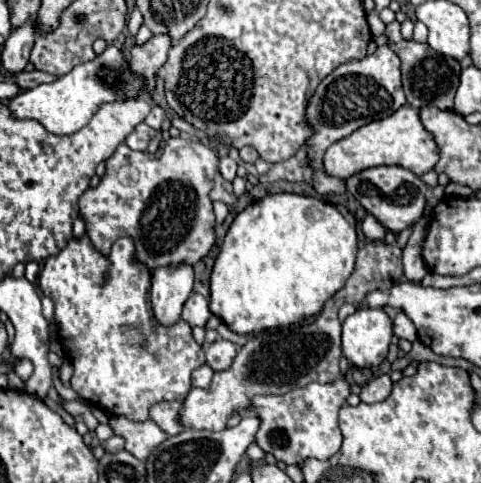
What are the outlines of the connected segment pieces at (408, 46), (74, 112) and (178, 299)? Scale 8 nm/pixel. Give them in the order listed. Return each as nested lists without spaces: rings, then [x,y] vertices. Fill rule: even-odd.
[[[393,21],[385,27],[385,35],[389,39],[389,47],[399,55],[401,59],[401,73],[403,73],[403,91],[407,95],[409,105],[423,107],[423,105],[435,105],[439,109],[453,109],[453,95],[459,85],[459,73],[461,67],[453,57],[445,57],[437,51],[433,51],[427,43],[417,43],[413,39],[403,39],[399,31],[399,21]]]
[[[109,45],[103,55],[95,57],[89,63],[77,65],[71,73],[59,77],[57,81],[37,85],[35,89],[29,91],[21,91],[17,97],[9,101],[7,107],[13,119],[35,119],[49,133],[71,135],[91,121],[99,105],[123,97],[137,97],[139,87],[141,87],[141,79],[129,71],[127,59],[121,55],[121,51],[115,45]]]
[[[165,265],[151,271],[153,287],[151,287],[151,303],[159,323],[171,325],[181,317],[183,303],[193,291],[193,267]]]

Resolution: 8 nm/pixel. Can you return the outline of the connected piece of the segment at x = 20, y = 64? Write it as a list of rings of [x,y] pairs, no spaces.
[[[31,19],[23,27],[11,31],[11,35],[5,41],[3,51],[1,51],[1,67],[7,73],[17,75],[17,73],[21,73],[25,69],[25,65],[29,63],[29,53],[31,53],[35,35],[37,35],[35,19]]]

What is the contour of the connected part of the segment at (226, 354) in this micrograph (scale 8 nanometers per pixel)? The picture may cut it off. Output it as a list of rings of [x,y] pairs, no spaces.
[[[217,339],[211,345],[205,347],[205,357],[207,357],[207,365],[213,371],[223,371],[233,363],[233,357],[237,355],[237,345],[225,339]]]

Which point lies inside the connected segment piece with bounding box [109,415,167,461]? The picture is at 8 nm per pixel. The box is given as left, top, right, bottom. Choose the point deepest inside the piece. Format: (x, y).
(141, 437)

